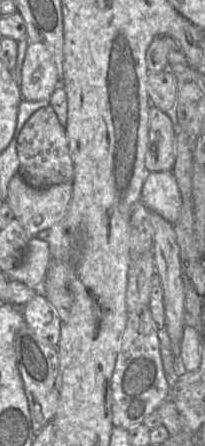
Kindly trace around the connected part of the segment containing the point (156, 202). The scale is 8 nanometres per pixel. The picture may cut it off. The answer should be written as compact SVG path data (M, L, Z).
M172 171L149 172L140 201L151 212L175 223L181 215L182 197Z

